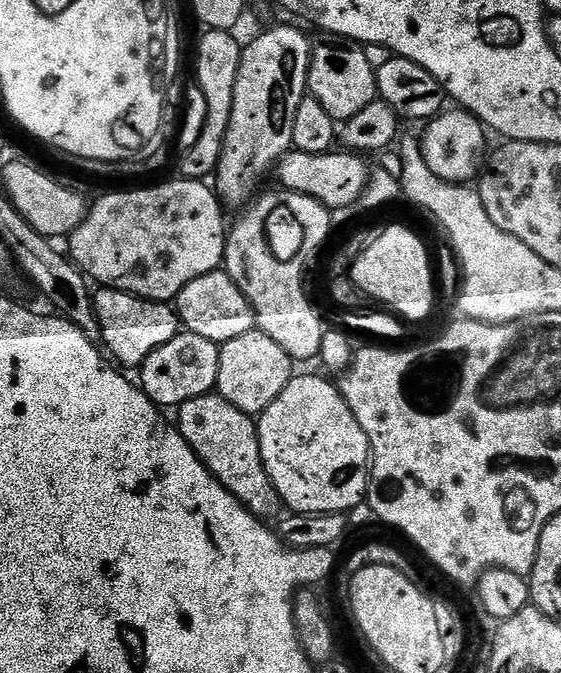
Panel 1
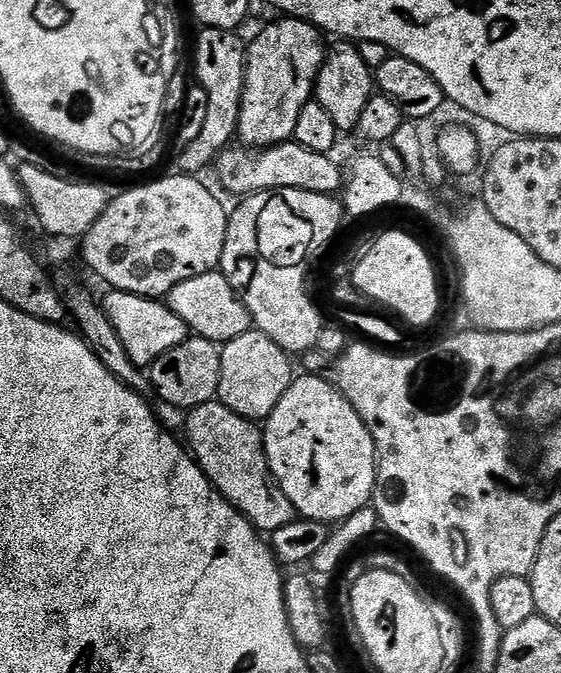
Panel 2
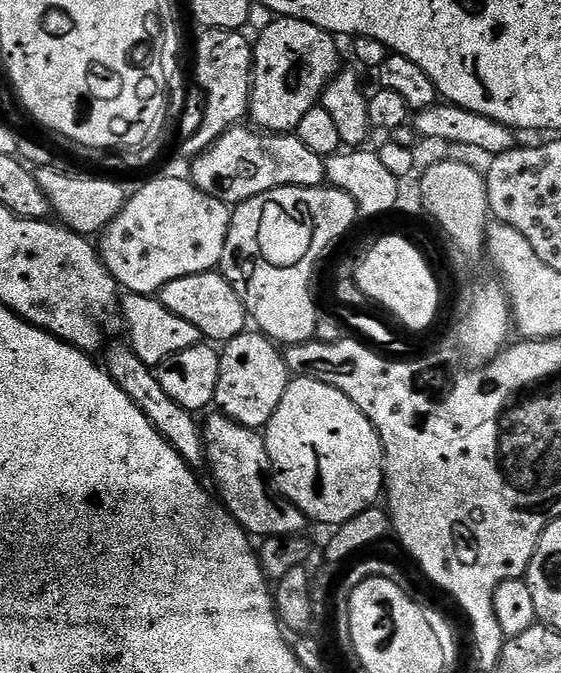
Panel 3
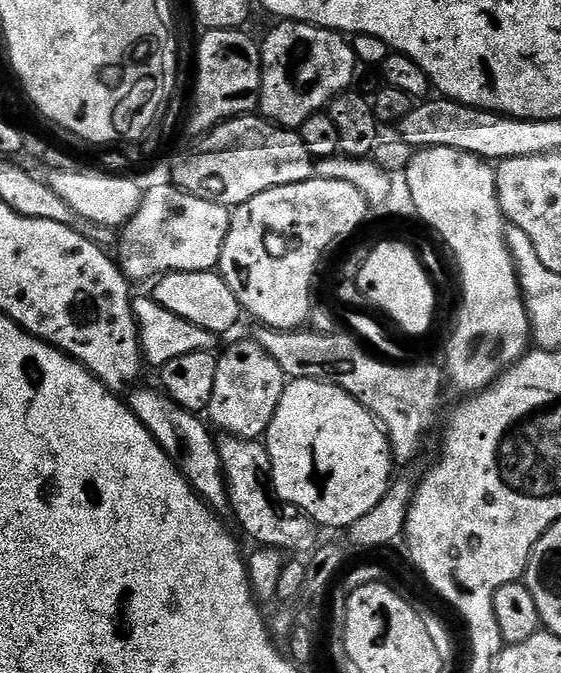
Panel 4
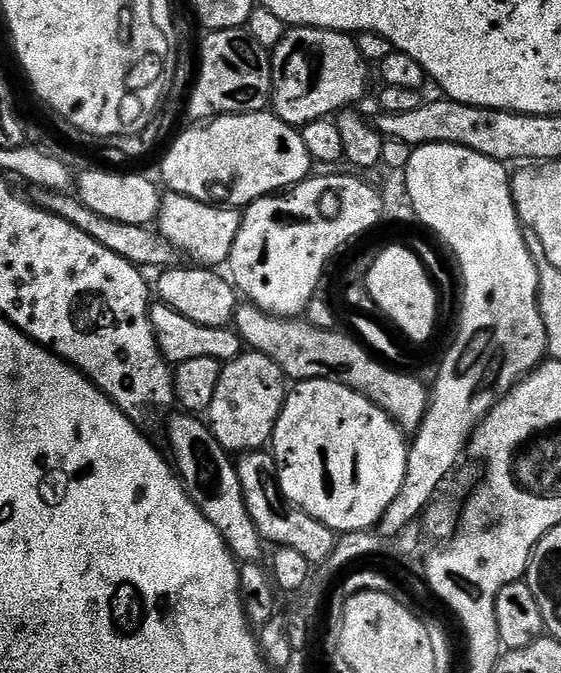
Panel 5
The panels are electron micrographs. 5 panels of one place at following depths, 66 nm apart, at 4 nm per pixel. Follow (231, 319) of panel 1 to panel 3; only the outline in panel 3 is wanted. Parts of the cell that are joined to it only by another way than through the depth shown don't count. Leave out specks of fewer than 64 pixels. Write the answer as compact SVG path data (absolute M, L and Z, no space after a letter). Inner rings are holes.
M216 270L174 278L174 282L166 282L166 286L162 286L158 299L162 306L166 306L166 310L170 310L170 314L178 314L178 318L198 326L201 337L208 342L230 341L246 331L250 324L242 298L238 298L234 286Z

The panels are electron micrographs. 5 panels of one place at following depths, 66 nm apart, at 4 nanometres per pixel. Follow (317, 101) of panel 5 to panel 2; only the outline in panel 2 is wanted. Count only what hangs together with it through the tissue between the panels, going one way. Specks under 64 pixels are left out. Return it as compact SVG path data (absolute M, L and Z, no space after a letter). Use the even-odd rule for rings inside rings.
M276 18L247 45L248 61L244 75L242 110L238 140L245 148L259 150L292 140L302 106L313 99L316 80L326 59L325 37L319 28L295 18Z

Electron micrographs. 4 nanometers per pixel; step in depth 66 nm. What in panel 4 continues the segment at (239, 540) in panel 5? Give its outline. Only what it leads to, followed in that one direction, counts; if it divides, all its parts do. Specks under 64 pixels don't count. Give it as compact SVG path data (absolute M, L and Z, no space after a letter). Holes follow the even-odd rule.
M133 387L126 396L126 403L132 413L142 422L142 426L146 426L146 430L150 430L150 434L163 446L171 460L179 464L180 473L187 478L200 499L213 510L227 509L228 483L216 449L217 437L212 436L213 429L197 413L175 404L163 391L155 387L154 389L140 387Z

